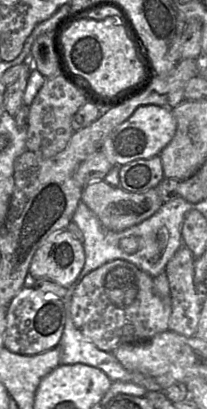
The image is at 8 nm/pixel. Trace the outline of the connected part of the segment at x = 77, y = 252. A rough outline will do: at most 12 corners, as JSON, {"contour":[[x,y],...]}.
{"contour":[[67,229],[37,249],[29,273],[69,287],[84,265],[83,243]]}

